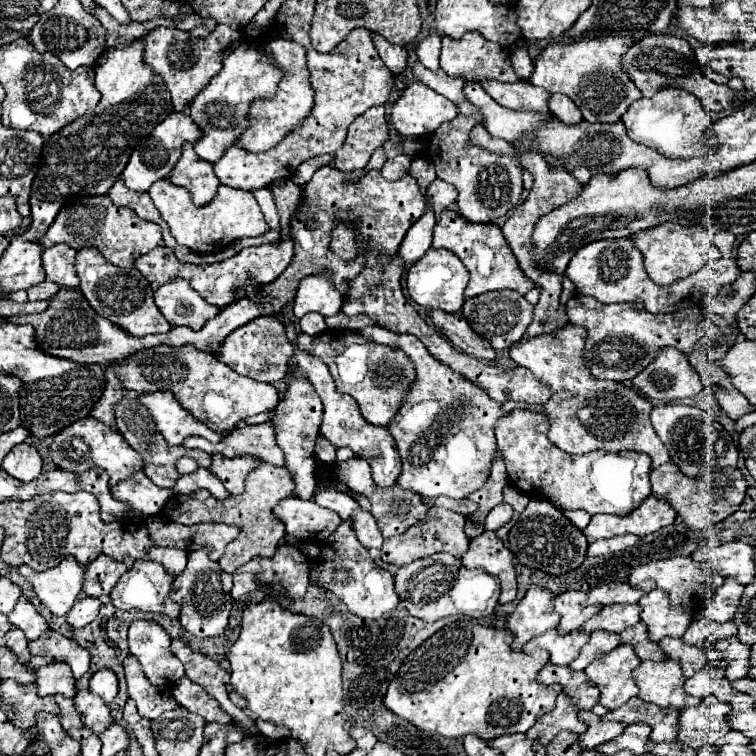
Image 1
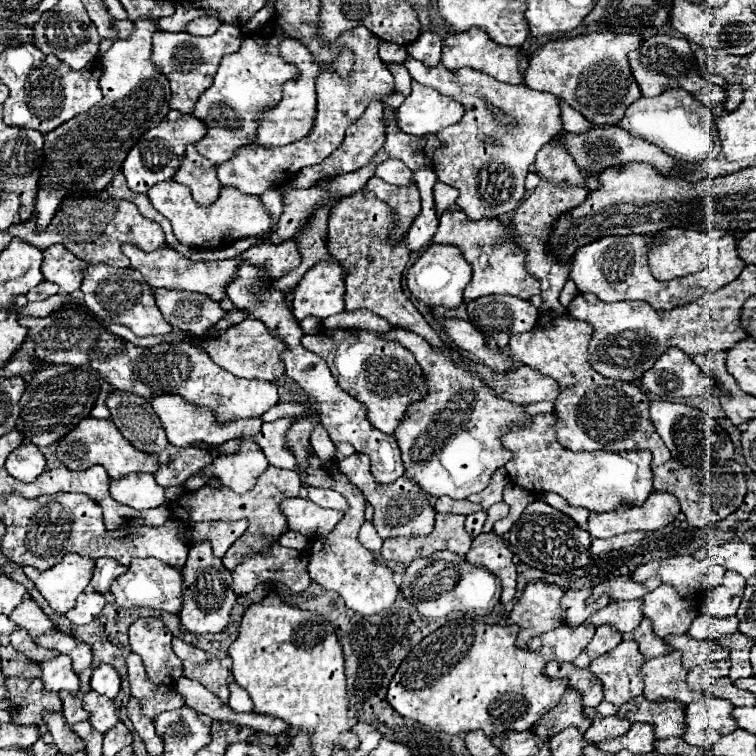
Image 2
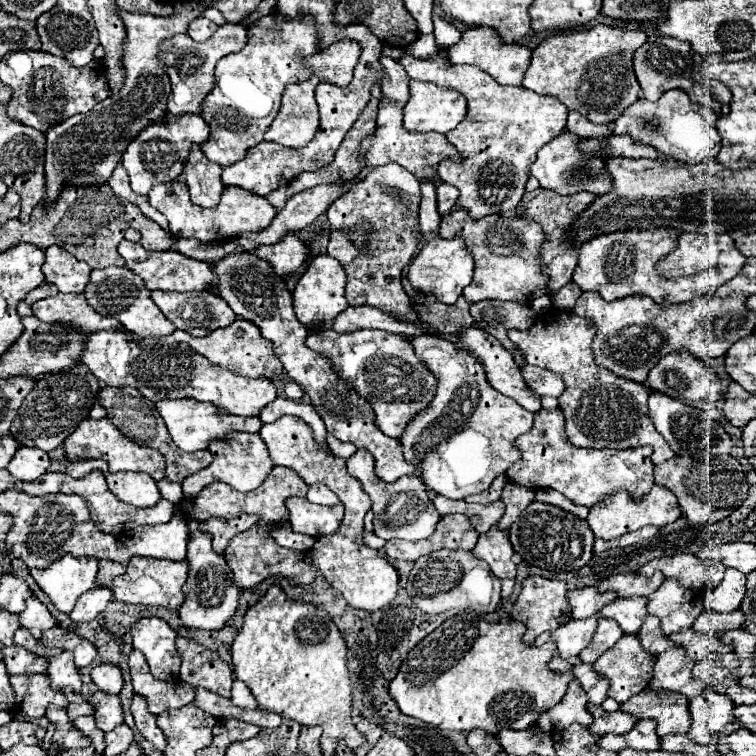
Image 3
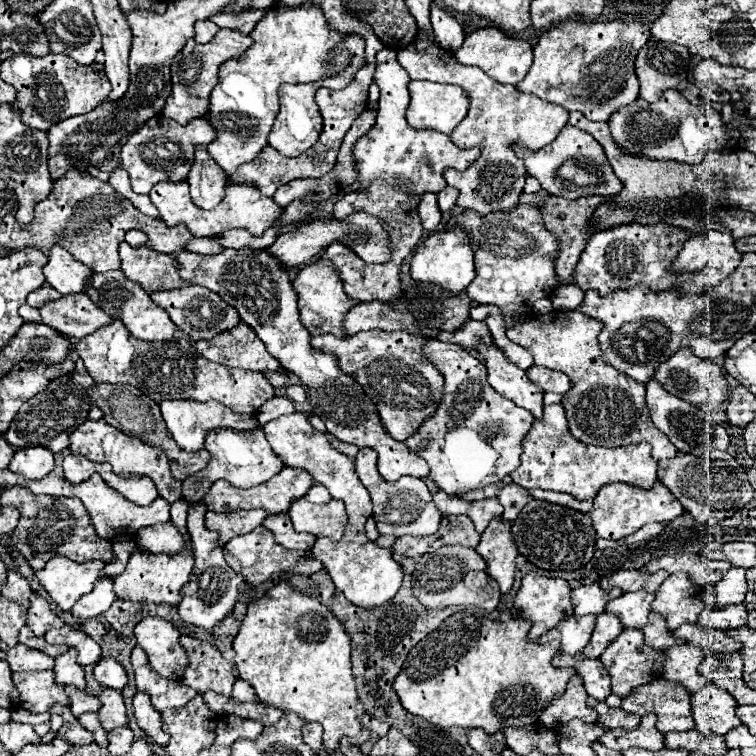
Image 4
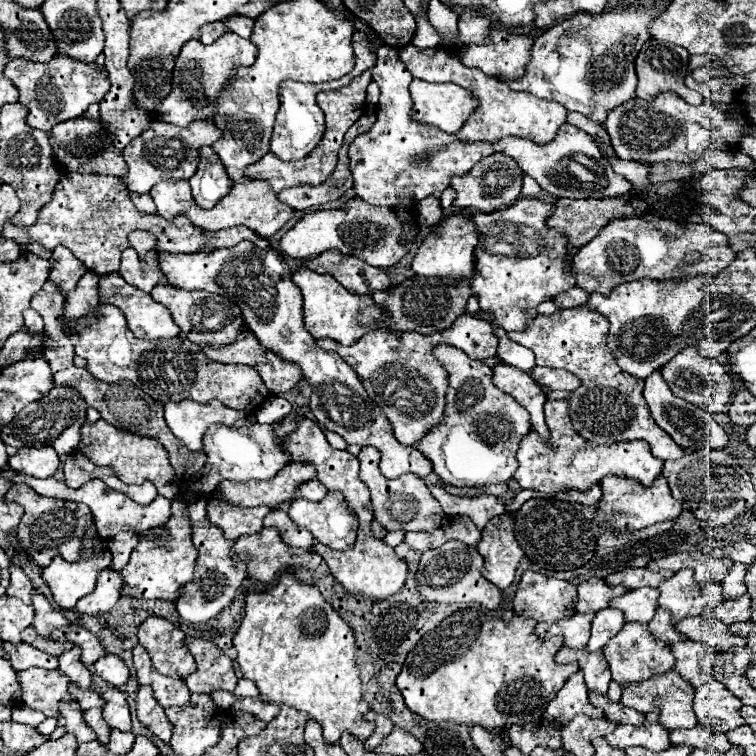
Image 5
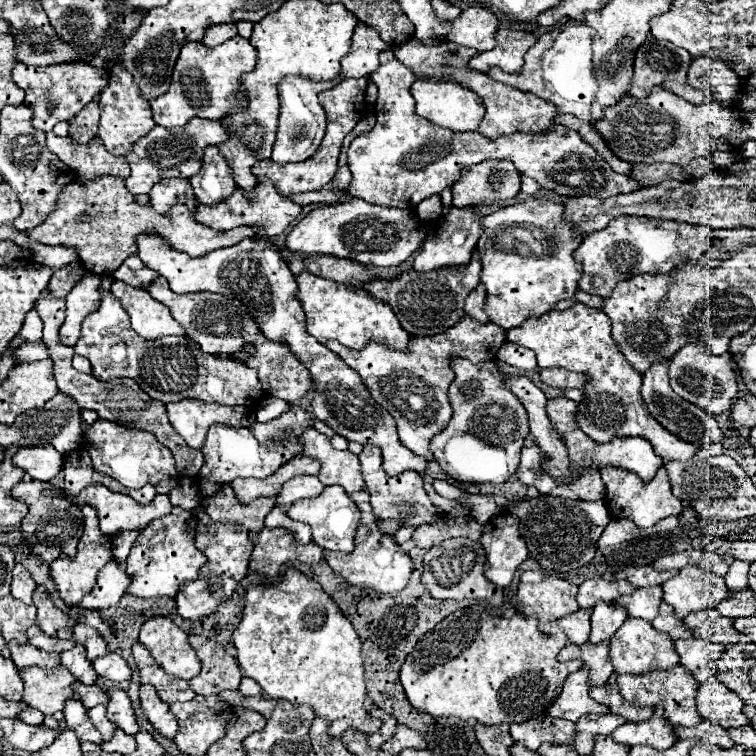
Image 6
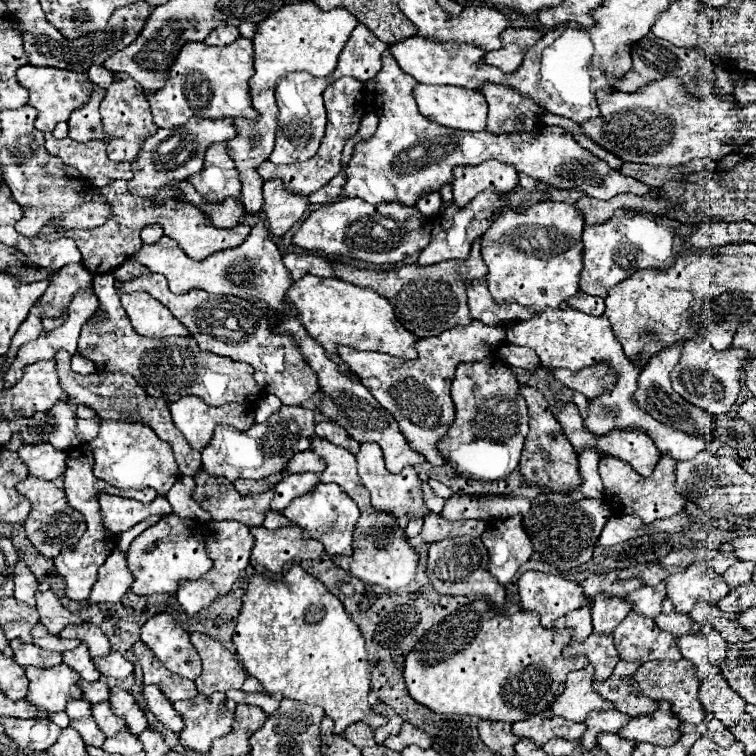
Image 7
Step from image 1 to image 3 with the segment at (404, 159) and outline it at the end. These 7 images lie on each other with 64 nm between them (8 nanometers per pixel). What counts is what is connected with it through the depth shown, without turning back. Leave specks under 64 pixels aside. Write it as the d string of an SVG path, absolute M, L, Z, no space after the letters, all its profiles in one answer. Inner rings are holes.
M388 164L386 168L372 170L362 182L358 182L350 192L342 194L328 208L330 222L330 244L328 256L336 258L346 272L346 298L350 306L376 306L386 314L392 314L400 320L414 322L416 312L410 306L410 300L400 284L402 268L410 262L418 246L418 204L420 204L420 184L398 164ZM388 188L400 192L400 196L390 196ZM362 218L370 220L376 228L370 240L368 254L356 250L340 228L354 228Z

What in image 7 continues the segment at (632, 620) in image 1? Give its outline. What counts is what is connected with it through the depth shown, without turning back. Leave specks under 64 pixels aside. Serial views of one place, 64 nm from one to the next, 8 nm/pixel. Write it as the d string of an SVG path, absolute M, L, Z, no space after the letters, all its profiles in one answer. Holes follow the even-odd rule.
M658 584L658 586L642 586L636 592L630 592L626 596L626 600L634 602L634 612L656 618L662 610L662 600L666 598L666 584Z

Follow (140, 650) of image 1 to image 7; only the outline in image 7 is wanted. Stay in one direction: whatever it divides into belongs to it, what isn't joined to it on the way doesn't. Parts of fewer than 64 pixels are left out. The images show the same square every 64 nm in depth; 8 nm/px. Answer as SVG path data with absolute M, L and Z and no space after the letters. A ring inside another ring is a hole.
M158 614L142 626L142 642L164 662L168 670L188 680L202 672L200 656L190 644L190 634L182 630L170 614Z

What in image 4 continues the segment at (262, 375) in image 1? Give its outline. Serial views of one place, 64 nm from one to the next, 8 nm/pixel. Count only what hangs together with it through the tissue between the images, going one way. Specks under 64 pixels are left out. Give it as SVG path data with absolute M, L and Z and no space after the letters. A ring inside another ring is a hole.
M83 292L62 296L58 302L42 306L40 314L44 324L74 338L82 338L98 326L110 324L110 316L106 316L106 312L102 312ZM238 324L236 328L232 328L232 332L220 334L212 340L192 342L192 344L204 358L230 368L264 372L280 366L278 360L268 354L268 350L254 334L254 330L246 324Z

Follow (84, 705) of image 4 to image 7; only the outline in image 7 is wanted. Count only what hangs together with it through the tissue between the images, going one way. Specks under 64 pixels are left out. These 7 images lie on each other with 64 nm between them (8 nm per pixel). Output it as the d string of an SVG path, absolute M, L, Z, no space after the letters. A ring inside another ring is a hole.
M100 678L98 684L86 684L84 680L78 682L78 688L82 690L84 698L90 700L90 704L98 704L98 702L104 702L110 698L110 688L108 688L108 678Z

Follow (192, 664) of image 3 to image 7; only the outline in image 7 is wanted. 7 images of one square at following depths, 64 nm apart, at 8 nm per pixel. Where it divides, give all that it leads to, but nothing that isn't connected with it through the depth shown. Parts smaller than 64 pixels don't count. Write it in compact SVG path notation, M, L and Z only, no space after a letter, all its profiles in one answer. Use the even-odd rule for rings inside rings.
M200 632L190 634L190 640L202 658L202 674L196 678L196 688L200 694L228 692L242 688L248 676L234 654L230 654L212 636Z

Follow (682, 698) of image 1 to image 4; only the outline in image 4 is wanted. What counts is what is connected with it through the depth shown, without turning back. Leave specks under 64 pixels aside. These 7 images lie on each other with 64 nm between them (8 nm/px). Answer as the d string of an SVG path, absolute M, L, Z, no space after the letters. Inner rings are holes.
M678 644L674 648L666 650L666 664L660 670L660 676L682 684L688 692L698 692L708 680L700 674L698 666L704 658L704 650L694 644Z

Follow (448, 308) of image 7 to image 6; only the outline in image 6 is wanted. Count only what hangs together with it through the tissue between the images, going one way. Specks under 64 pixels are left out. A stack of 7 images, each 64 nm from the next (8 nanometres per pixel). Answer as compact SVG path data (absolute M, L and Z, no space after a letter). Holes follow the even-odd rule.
M474 252L470 264L458 268L440 268L434 272L404 272L398 278L392 280L372 280L366 282L362 288L368 290L370 294L374 294L380 300L386 300L394 314L398 316L402 328L414 336L434 336L440 334L444 330L448 330L450 326L458 324L466 312L464 312L464 300L470 294L470 290L474 290L480 282L480 274L482 274L482 266L480 266L480 256Z

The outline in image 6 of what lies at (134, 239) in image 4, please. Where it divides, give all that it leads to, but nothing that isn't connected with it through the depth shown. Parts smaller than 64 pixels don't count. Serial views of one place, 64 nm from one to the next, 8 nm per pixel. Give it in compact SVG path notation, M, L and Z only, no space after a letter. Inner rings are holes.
M140 234L138 256L150 270L156 270L158 274L166 276L170 282L170 290L176 294L214 292L242 300L250 308L250 314L258 320L258 326L264 332L264 336L268 340L286 340L292 352L298 356L298 360L310 370L314 378L314 400L312 400L314 416L352 442L380 446L384 456L382 466L388 476L398 476L404 470L414 470L418 474L426 470L428 460L424 456L414 454L400 442L394 418L386 410L376 408L378 404L376 400L372 400L360 376L352 368L348 368L338 358L338 354L322 346L306 332L304 310L300 302L294 298L296 294L294 274L288 270L280 250L274 244L266 242L262 236L256 234L256 238L250 238L242 244L214 250L202 258L190 258L182 252L174 252L174 248L170 248L166 238Z

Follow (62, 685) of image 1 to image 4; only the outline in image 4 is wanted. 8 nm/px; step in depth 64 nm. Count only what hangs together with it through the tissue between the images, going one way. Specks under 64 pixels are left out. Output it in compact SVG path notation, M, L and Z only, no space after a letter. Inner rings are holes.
M70 648L68 652L56 656L56 682L60 684L72 684L78 690L86 688L86 678L84 678L84 668L76 662L78 652L74 652L74 648Z

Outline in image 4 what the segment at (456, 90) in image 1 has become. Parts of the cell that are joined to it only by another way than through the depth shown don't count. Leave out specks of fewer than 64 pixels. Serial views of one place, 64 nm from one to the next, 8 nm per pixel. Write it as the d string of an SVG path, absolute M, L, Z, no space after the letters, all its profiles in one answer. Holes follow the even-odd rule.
M412 44L410 48L398 52L398 62L408 70L412 80L456 84L464 88L470 96L470 112L454 128L450 138L459 148L482 146L482 156L466 172L456 172L452 168L444 170L448 186L460 192L456 206L476 210L482 216L490 212L512 210L520 200L526 180L526 168L522 160L514 156L508 144L550 144L558 136L558 132L568 124L568 110L558 104L540 100L538 96L520 92L514 86L500 84L476 66L462 66L454 60L452 52L438 46L430 46L426 48L426 52L418 52Z

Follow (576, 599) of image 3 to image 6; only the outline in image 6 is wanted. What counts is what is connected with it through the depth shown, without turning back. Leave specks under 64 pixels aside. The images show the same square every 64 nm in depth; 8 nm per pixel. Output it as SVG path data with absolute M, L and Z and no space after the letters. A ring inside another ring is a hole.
M592 578L592 580L584 580L580 584L580 592L578 592L578 604L580 608L594 608L594 604L598 600L604 600L604 602L612 602L616 600L618 596L624 596L624 594L630 594L634 592L636 588L630 586L626 580L620 580L620 582L606 582L602 578Z

